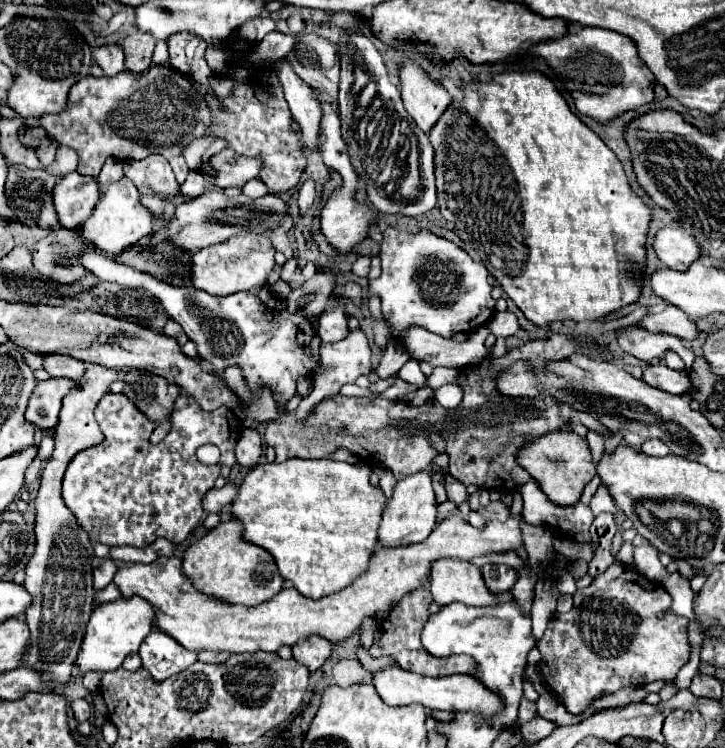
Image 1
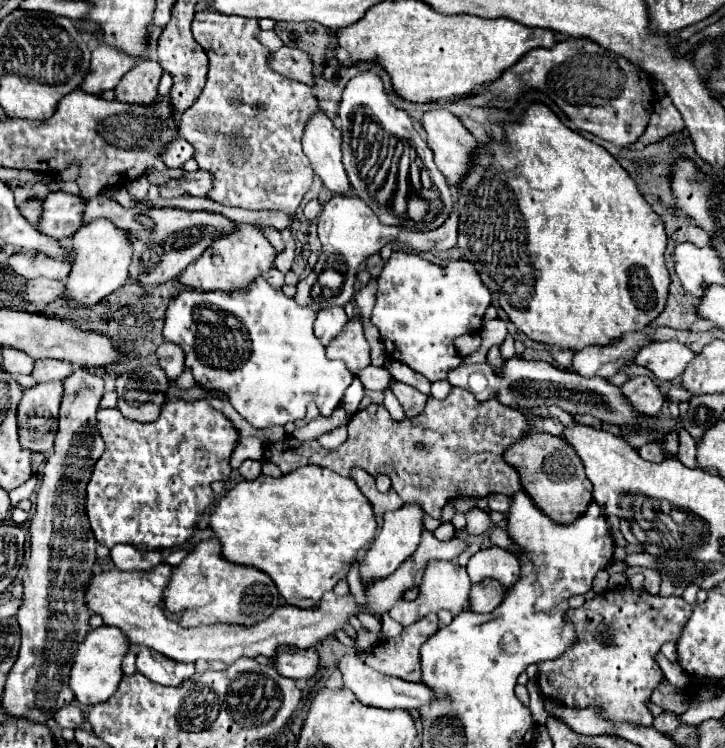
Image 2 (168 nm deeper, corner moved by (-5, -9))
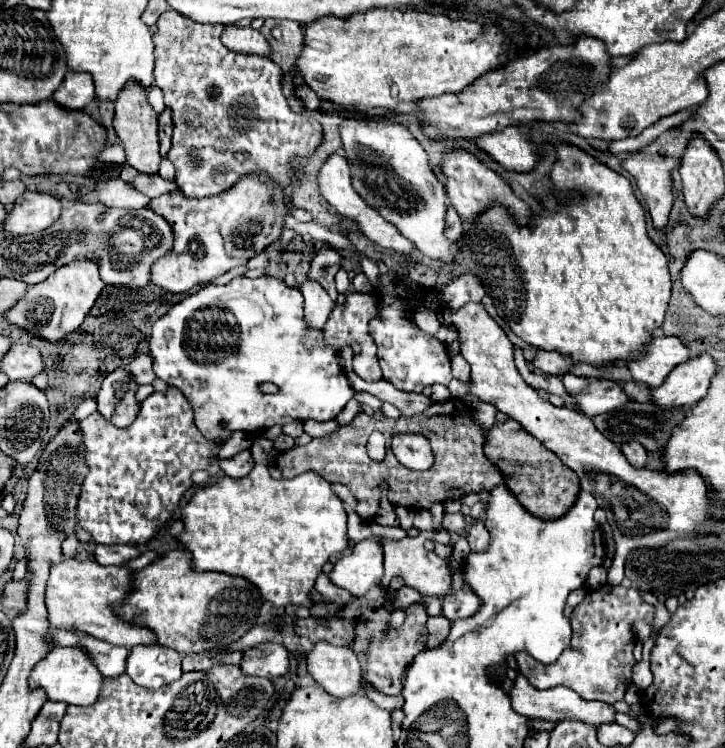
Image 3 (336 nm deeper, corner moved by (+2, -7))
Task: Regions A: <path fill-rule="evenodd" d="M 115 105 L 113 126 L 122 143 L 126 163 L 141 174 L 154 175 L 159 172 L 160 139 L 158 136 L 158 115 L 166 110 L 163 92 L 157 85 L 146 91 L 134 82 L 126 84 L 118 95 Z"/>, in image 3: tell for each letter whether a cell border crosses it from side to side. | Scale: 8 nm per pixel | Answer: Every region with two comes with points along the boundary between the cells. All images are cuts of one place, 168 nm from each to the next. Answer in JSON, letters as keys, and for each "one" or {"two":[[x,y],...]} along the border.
{"A":{"two":[[147,92],[146,100],[157,115]]}}

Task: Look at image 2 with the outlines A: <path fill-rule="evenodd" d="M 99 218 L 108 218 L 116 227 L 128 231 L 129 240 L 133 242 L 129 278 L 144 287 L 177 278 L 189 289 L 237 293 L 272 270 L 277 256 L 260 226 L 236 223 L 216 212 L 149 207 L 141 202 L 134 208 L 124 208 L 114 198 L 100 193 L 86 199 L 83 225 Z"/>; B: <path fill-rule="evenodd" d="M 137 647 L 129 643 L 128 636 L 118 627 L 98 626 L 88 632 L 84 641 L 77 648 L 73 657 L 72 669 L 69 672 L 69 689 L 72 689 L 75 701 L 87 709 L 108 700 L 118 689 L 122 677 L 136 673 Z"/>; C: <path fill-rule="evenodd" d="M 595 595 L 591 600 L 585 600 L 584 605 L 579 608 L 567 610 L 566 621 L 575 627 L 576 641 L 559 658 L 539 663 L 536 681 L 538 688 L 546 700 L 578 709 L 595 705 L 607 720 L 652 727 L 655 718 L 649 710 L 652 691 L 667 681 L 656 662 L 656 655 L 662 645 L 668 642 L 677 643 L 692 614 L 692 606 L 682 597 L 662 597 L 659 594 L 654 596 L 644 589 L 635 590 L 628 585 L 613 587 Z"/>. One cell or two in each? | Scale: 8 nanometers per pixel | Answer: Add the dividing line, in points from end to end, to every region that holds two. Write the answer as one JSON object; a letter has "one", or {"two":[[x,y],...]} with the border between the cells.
{"A":{"two":[[237,223],[233,232],[227,232],[219,236],[176,277]]},"B":{"two":[[134,646],[123,658],[121,668],[124,675]]},"C":"one"}

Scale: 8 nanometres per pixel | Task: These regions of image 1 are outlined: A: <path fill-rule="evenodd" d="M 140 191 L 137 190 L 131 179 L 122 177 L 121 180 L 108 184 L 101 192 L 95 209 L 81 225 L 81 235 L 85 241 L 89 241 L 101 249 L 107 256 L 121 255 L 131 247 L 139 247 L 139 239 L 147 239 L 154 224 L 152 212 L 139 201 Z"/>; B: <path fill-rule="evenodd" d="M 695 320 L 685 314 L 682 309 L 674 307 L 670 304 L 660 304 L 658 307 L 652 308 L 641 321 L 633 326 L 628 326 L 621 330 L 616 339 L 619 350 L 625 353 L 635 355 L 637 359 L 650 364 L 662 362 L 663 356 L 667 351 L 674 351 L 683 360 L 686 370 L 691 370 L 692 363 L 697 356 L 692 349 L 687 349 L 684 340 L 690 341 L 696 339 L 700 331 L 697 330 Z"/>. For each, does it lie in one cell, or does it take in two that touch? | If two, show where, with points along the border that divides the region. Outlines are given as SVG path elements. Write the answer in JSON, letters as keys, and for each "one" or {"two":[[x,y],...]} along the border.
{"A":"one","B":{"two":[[634,326],[636,325],[649,332],[674,334],[682,341]]}}

